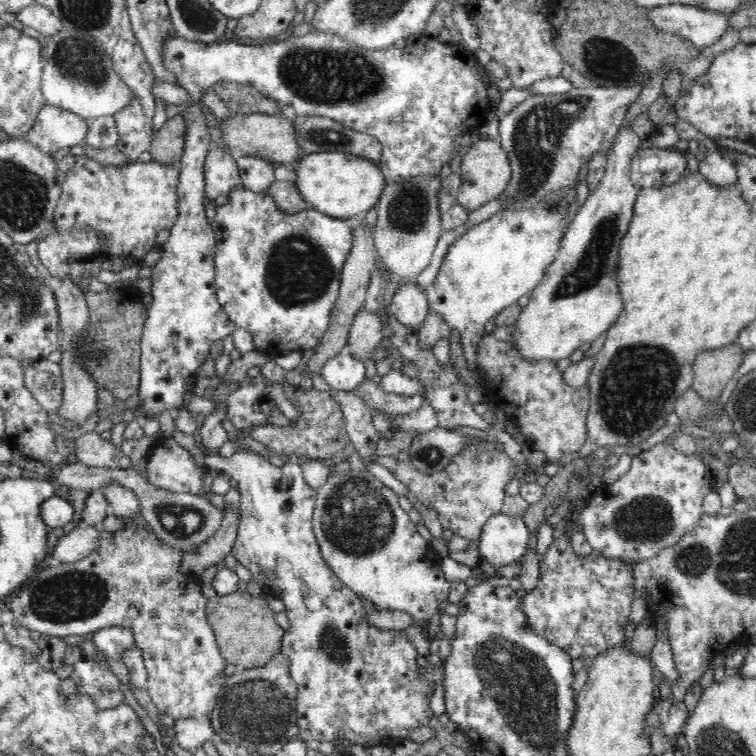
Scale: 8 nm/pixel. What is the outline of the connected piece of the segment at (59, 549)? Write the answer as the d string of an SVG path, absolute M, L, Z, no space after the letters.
M92 525L84 530L74 528L58 539L56 545L51 548L50 555L60 564L82 560L92 552L92 548L99 546L100 540L100 532Z

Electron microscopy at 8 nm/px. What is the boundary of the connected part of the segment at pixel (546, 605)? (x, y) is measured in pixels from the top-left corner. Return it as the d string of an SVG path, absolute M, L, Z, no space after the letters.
M564 536L554 540L539 562L539 579L536 588L527 594L520 605L528 622L538 636L563 648L573 659L593 660L600 653L616 648L624 642L624 628L634 602L631 564L622 559L606 560L594 549L588 556L580 557L572 551L571 541Z

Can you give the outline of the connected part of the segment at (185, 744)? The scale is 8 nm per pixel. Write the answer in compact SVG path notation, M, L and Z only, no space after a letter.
M194 717L174 719L172 729L175 735L174 742L188 752L194 752L197 747L209 742L214 734L210 720L200 722Z

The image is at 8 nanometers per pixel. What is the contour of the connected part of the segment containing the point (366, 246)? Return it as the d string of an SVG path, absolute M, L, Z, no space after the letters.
M365 221L362 224L352 226L352 249L348 260L343 265L340 272L340 288L338 300L331 310L328 330L324 336L320 338L321 343L317 345L317 352L308 362L308 372L310 374L320 375L322 364L336 356L338 352L346 349L348 334L352 326L355 316L361 311L364 304L365 296L370 284L371 274L375 271L375 242L373 229L370 228Z

